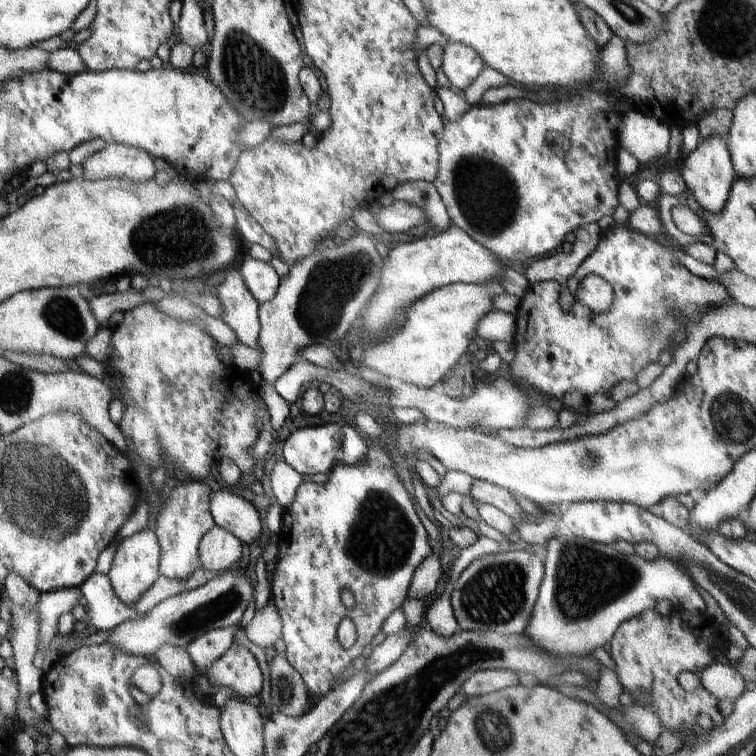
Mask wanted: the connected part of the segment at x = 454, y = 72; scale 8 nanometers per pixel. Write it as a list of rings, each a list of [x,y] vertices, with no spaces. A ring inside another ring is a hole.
[[[448,42],[443,46],[442,70],[451,82],[460,90],[468,88],[486,68],[480,55],[469,46],[459,42]]]

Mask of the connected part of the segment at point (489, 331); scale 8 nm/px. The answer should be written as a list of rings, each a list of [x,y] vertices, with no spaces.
[[[492,311],[481,318],[478,323],[477,334],[481,338],[504,340],[508,344],[514,344],[514,335],[517,329],[515,315],[504,311]]]

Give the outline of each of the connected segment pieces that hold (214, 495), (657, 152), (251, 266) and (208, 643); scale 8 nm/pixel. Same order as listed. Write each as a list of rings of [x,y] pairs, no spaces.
[[[220,489],[219,491],[211,490],[209,507],[215,524],[220,528],[230,531],[244,544],[249,545],[252,542],[259,542],[260,534],[262,534],[262,520],[252,503],[238,495]]]
[[[628,110],[617,124],[617,141],[620,148],[632,153],[640,164],[662,158],[668,152],[670,128],[661,120]]]
[[[248,255],[244,258],[239,273],[247,291],[256,299],[258,304],[270,302],[281,283],[278,274],[270,263],[260,262]]]
[[[239,624],[227,629],[209,630],[185,646],[192,664],[195,665],[196,677],[206,675],[210,667],[233,645],[233,633]]]

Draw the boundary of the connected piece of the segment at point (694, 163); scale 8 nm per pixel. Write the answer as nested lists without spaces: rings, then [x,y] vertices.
[[[714,136],[704,140],[700,150],[696,149],[686,156],[681,175],[685,185],[693,193],[697,205],[712,214],[718,214],[724,208],[736,179],[727,140]]]

